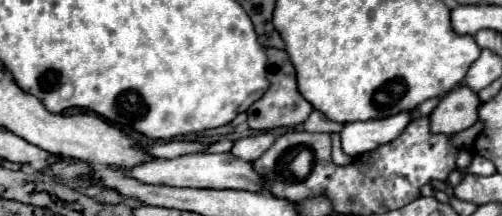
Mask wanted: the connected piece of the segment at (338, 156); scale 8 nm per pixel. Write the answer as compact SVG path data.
M339 133L330 134L332 141L332 160L339 166L344 166L352 162L352 158L347 156L341 149L341 141Z

